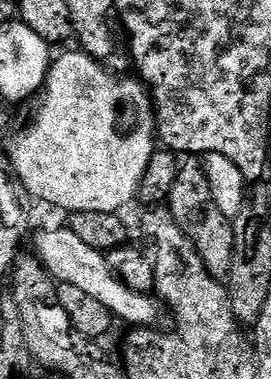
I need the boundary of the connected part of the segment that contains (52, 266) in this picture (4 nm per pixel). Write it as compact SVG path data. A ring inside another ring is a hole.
M69 229L43 231L36 237L33 251L56 284L82 289L88 297L101 301L101 305L105 305L105 309L109 309L118 322L120 319L123 323L132 323L130 326L135 329L147 329L158 324L155 322L159 319L160 304L150 294L142 295L124 285L115 276L113 269L109 269L106 254L97 249L89 249L89 245L85 245L77 233Z

